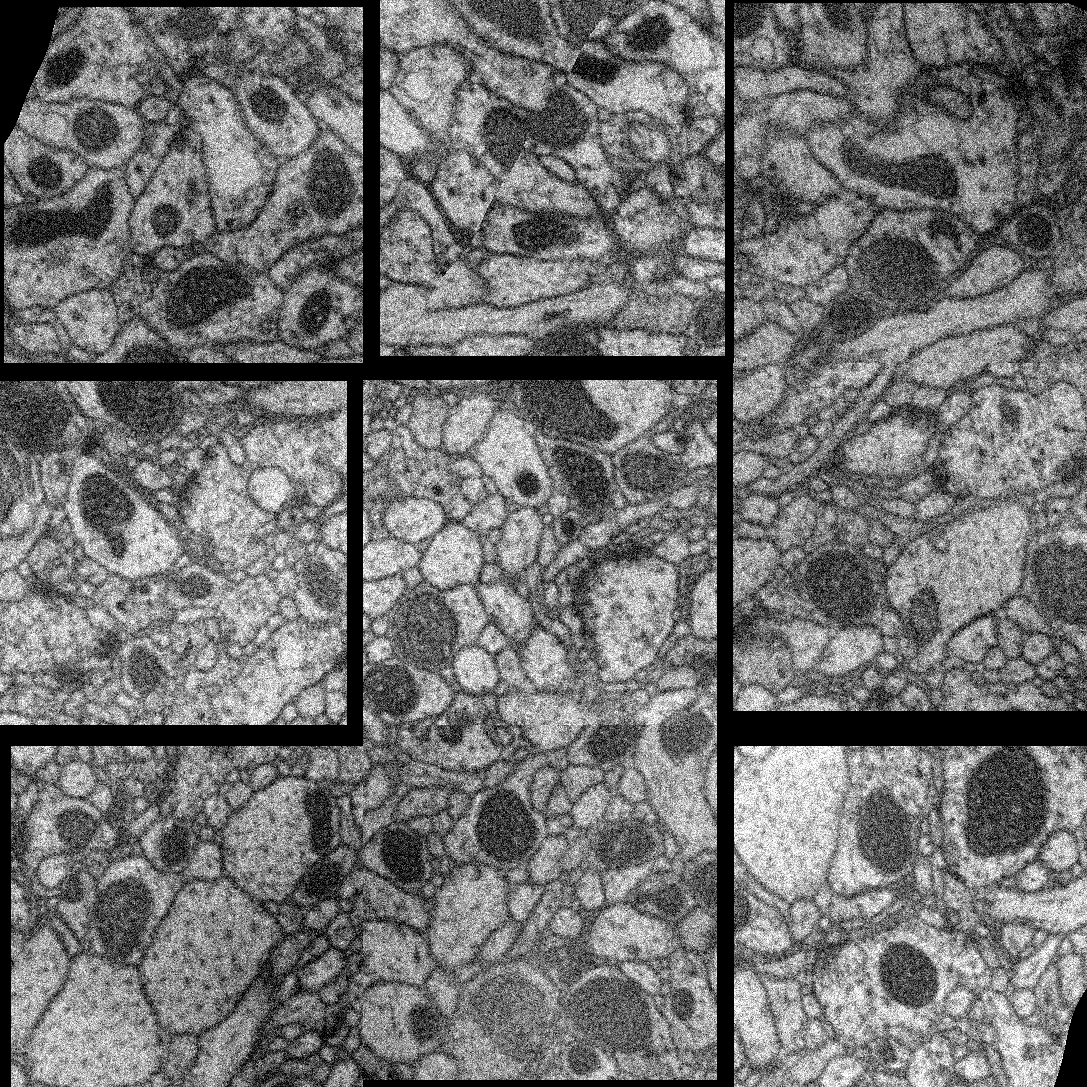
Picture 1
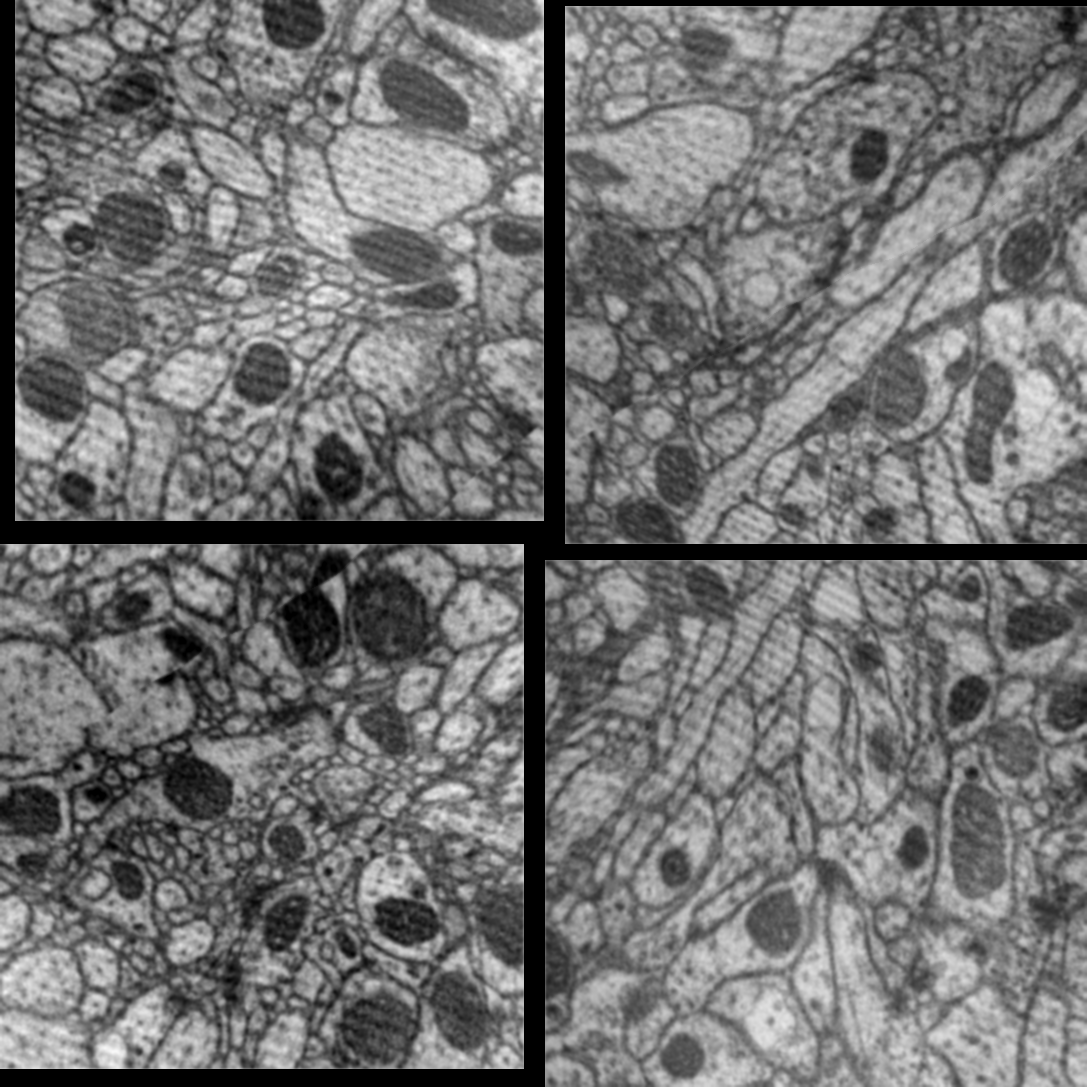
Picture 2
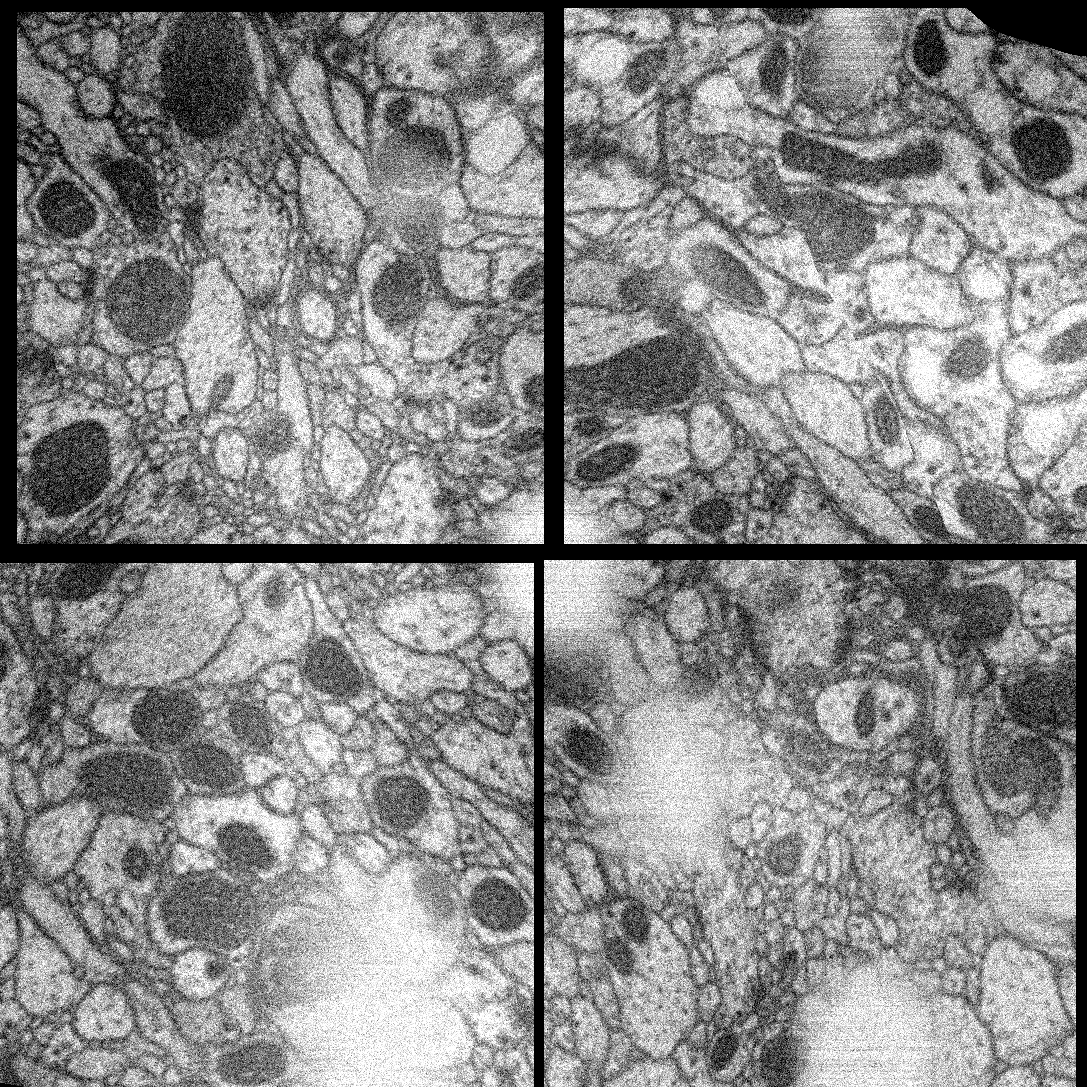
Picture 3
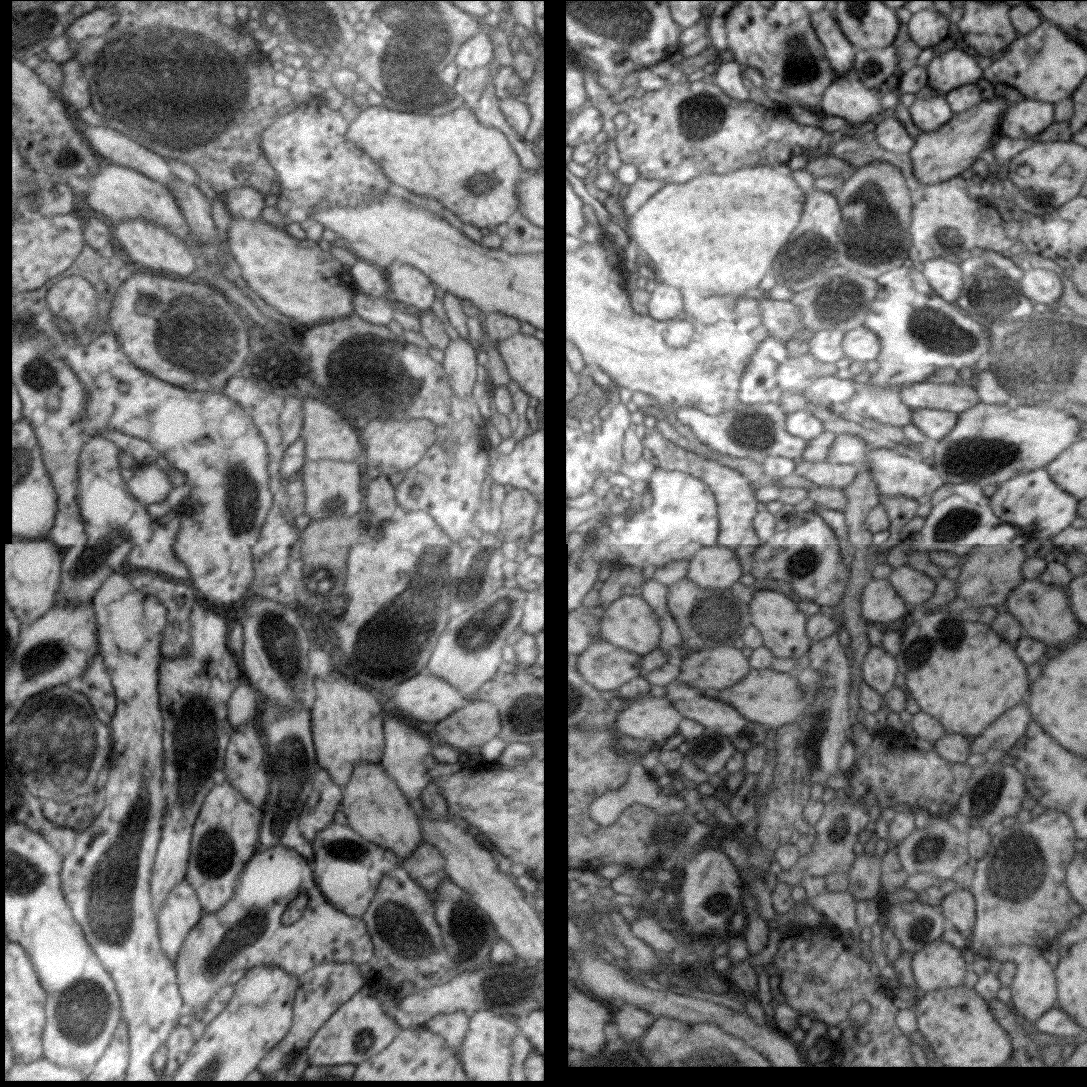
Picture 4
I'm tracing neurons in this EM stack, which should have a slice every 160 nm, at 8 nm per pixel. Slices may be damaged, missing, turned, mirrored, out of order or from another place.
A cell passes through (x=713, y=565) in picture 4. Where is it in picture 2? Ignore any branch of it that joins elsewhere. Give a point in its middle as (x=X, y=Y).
(x=419, y=473)

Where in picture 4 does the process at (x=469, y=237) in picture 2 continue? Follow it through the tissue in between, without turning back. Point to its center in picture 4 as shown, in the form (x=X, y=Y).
(x=665, y=303)

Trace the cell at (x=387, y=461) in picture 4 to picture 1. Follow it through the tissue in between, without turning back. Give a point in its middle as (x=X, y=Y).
(x=750, y=396)

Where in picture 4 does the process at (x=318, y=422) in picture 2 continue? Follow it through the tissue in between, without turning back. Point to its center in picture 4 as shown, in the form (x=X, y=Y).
(x=801, y=548)

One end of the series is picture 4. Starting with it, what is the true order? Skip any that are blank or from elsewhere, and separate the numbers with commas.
4, 3, 1, 2

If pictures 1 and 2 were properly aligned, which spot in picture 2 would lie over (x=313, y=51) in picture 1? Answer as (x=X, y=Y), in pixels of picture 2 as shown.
(x=887, y=994)

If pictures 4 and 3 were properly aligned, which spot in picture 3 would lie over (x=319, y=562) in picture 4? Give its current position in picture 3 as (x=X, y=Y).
(x=610, y=279)

